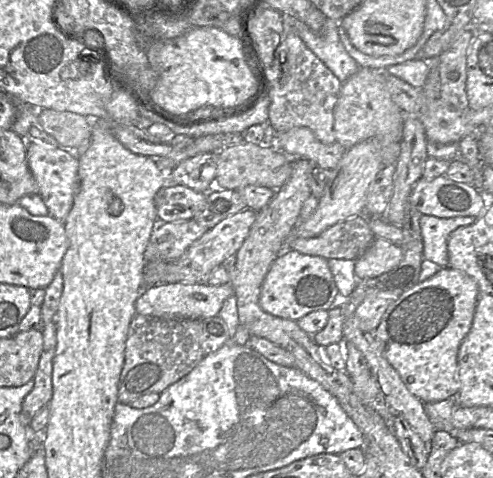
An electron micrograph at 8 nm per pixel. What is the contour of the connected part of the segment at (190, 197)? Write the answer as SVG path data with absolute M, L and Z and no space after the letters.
M165 185L156 193L154 202L160 222L191 220L206 203L207 193L184 185Z

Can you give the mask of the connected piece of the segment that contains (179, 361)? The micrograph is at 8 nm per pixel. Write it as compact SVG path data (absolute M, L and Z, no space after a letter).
M135 314L129 326L125 360L118 387L118 402L129 404L149 393L161 394L190 373L204 358L199 319L156 318Z

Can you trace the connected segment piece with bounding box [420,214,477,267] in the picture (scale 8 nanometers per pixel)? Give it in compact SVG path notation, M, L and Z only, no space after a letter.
M432 215L420 216L423 240L423 257L441 267L449 266L448 238L459 227L468 226L477 221L474 216L439 218Z

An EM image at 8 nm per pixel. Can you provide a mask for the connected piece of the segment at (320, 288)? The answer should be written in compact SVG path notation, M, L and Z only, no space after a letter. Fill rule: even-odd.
M284 249L267 272L259 298L261 308L274 316L298 321L317 310L329 310L339 294L327 259Z

